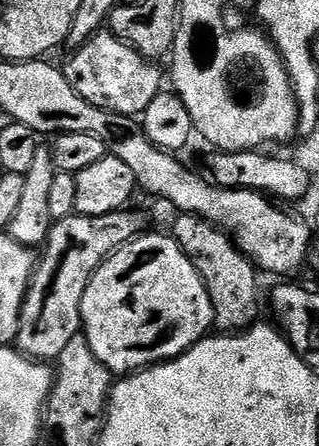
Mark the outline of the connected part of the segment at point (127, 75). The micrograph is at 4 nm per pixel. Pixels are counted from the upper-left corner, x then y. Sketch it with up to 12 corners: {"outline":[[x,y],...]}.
{"outline":[[112,31],[63,70],[91,105],[144,116],[161,71]]}

